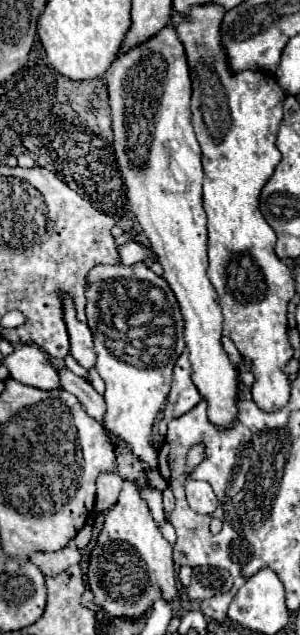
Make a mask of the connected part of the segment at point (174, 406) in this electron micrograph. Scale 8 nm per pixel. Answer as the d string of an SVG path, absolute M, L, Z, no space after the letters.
M184 351L178 357L176 365L174 365L174 381L172 381L170 395L166 399L166 409L164 409L164 419L160 423L160 433L164 435L166 425L168 425L170 419L188 413L200 401L202 401L202 397L200 397L196 385L192 383L192 373L190 373L190 365L188 365L188 353Z

